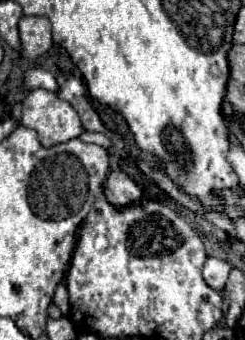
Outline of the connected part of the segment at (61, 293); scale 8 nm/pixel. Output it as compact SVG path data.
M59 283L59 285L57 285L55 295L53 295L53 303L61 309L61 313L63 313L63 315L69 311L69 297L67 297L67 289L65 289L65 285L63 285L63 283Z

